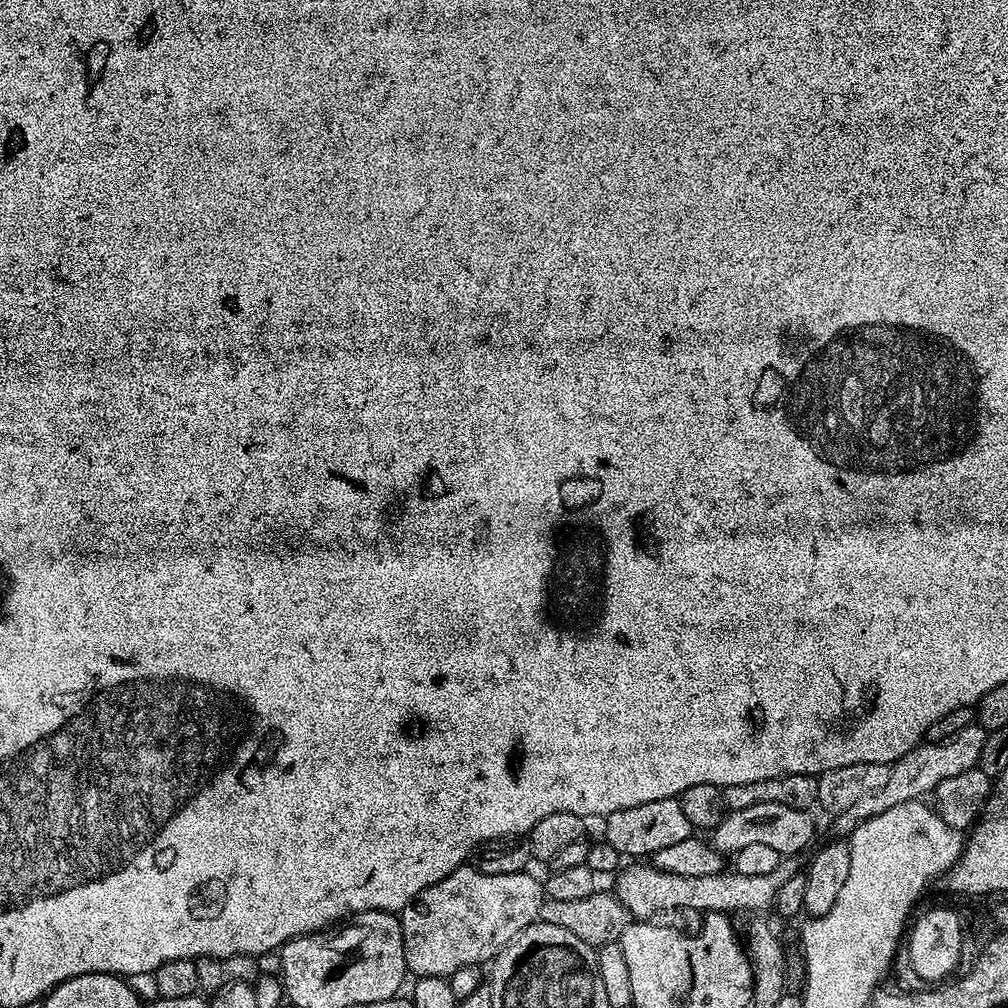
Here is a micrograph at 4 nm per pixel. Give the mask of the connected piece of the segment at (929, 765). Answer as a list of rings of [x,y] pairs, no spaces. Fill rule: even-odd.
[[[973,722],[966,726],[966,730],[958,730],[958,734],[949,740],[939,742],[925,742],[919,744],[910,754],[906,754],[902,759],[896,761],[890,767],[890,778],[874,794],[866,794],[866,798],[854,802],[850,810],[839,813],[835,817],[835,835],[840,838],[847,837],[866,818],[874,818],[874,814],[882,814],[882,810],[890,810],[890,806],[898,806],[898,802],[910,802],[919,800],[935,793],[936,787],[946,778],[954,778],[963,772],[969,772],[977,767],[982,758],[982,746],[986,743],[989,729],[983,728],[978,722]]]

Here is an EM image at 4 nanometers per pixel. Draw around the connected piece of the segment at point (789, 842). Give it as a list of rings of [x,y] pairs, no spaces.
[[[758,802],[754,806],[733,808],[717,828],[711,829],[710,843],[725,854],[735,854],[742,846],[763,842],[778,850],[781,858],[792,858],[812,840],[816,828],[803,808],[791,808],[778,802]]]

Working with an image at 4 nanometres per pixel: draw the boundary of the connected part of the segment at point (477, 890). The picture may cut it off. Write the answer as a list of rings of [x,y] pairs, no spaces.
[[[465,866],[422,890],[399,913],[409,973],[416,978],[447,978],[462,966],[483,965],[495,958],[526,926],[540,920],[540,907],[546,899],[544,885],[530,873],[482,874]]]

